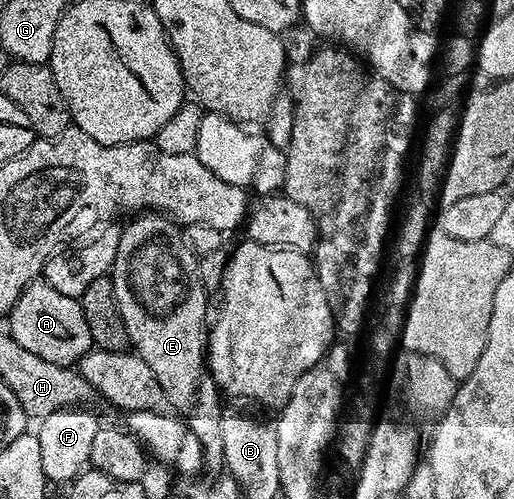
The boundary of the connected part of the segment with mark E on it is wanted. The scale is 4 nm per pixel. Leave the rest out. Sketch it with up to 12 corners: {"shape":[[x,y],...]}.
{"shape":[[121,227],[111,278],[129,346],[225,471],[211,299],[182,228]]}

